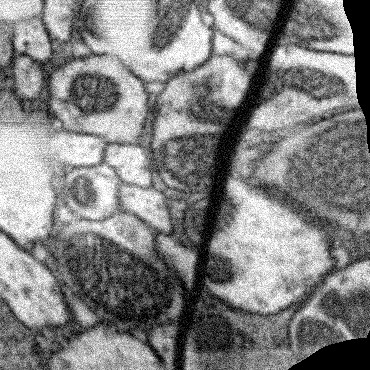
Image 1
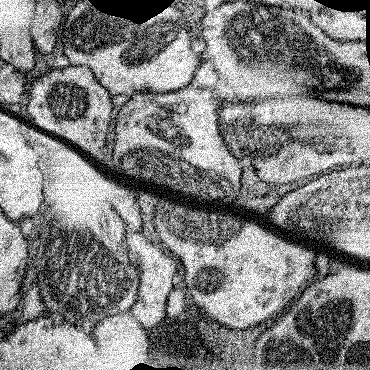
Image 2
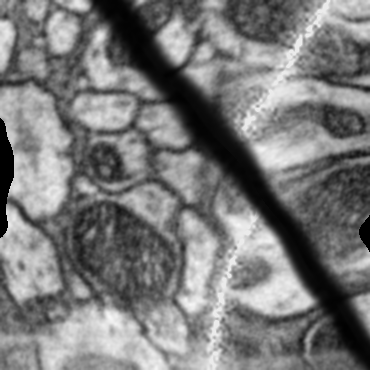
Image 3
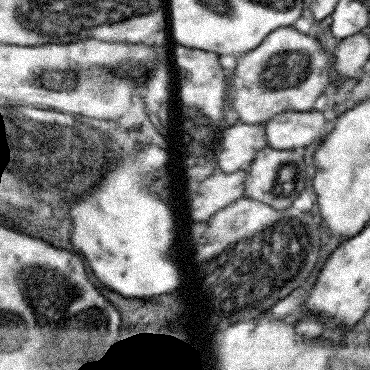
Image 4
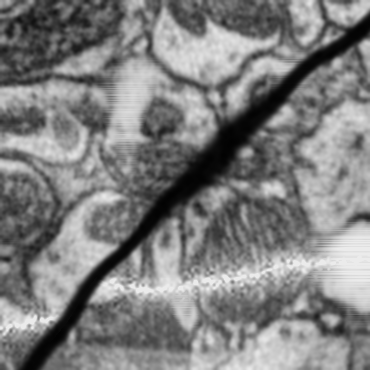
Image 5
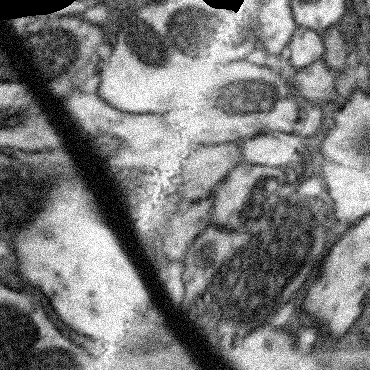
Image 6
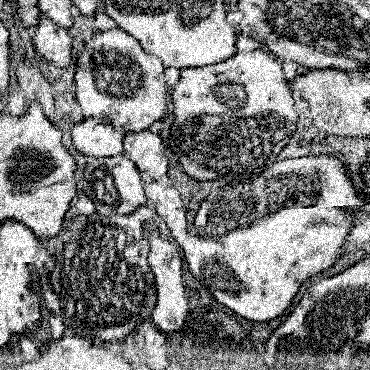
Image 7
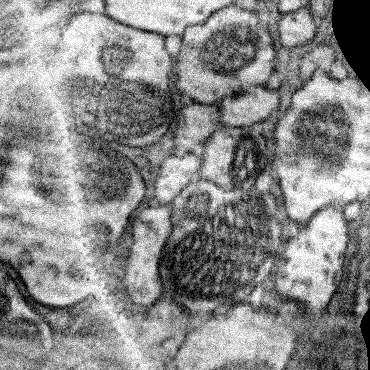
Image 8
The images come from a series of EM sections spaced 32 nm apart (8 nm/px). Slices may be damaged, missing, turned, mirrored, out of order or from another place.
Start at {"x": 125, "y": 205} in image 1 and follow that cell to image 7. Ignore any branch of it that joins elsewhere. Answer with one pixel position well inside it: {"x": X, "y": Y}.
{"x": 167, "y": 203}

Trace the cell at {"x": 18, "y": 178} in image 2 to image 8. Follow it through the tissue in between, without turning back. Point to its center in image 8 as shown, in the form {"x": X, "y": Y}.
{"x": 329, "y": 145}

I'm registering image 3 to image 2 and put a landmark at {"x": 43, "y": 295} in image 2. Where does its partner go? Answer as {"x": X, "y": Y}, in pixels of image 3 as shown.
{"x": 86, "y": 278}

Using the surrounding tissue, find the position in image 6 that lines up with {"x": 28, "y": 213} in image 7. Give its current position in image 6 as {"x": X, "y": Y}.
{"x": 368, "y": 199}

